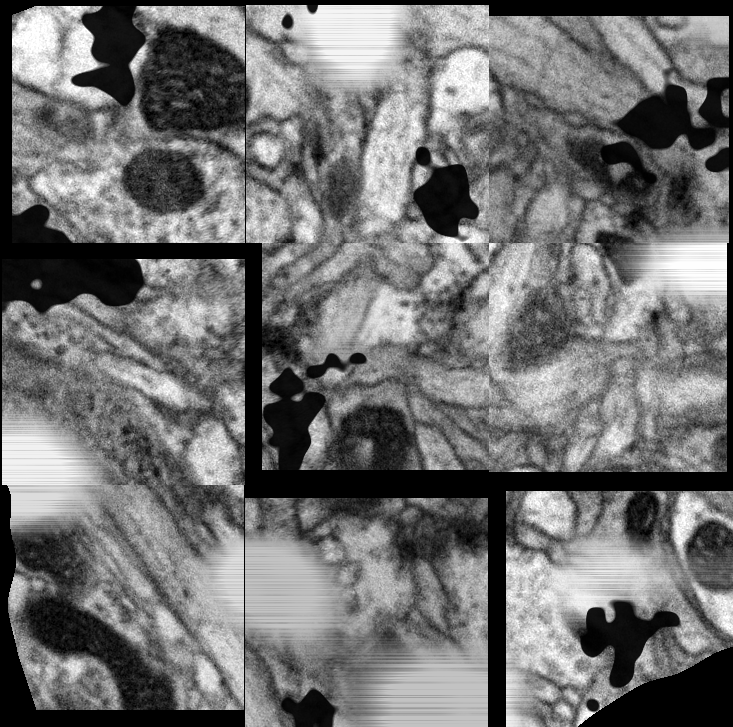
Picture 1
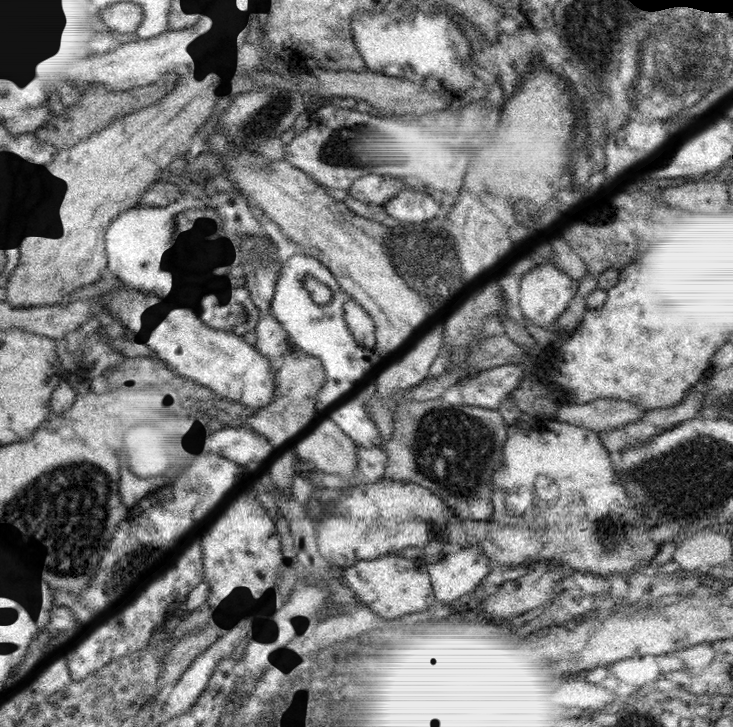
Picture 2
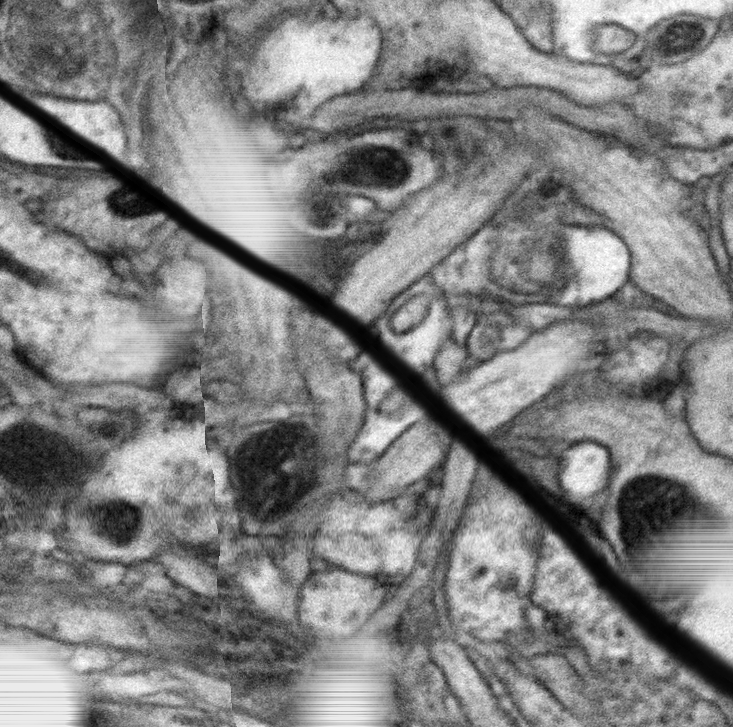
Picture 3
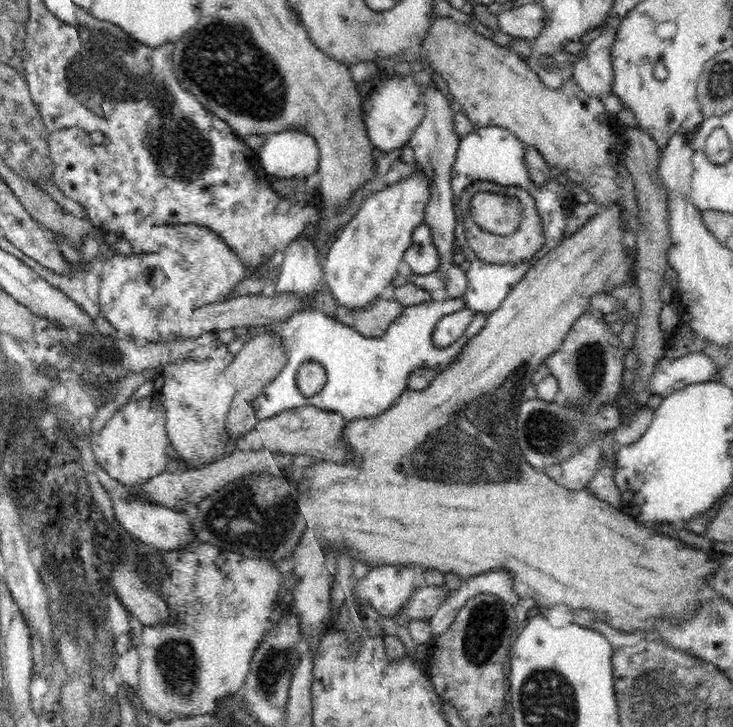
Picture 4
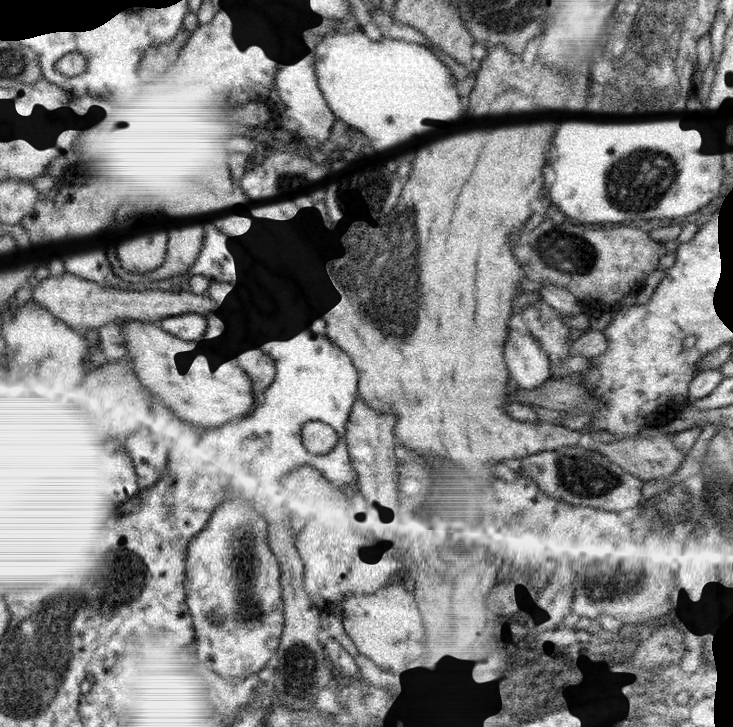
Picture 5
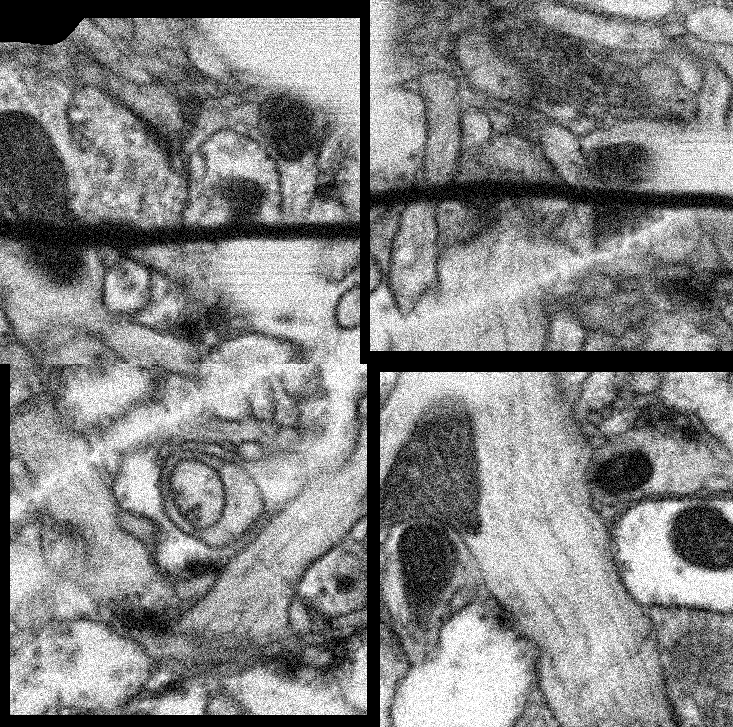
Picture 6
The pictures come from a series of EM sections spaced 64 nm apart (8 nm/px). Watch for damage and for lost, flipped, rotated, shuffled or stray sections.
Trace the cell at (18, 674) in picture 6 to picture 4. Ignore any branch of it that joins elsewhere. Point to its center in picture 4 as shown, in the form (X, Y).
(702, 14)

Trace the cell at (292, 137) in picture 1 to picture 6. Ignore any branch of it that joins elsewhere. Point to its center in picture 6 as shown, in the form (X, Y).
(126, 286)

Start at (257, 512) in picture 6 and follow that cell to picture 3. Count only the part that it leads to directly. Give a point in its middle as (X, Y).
(516, 238)

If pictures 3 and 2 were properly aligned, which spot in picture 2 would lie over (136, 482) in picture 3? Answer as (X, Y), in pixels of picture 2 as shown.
(595, 496)

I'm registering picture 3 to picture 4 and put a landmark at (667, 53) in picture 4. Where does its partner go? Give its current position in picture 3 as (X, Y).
(709, 92)

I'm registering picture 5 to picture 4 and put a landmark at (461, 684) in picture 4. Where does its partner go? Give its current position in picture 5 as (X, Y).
(617, 273)

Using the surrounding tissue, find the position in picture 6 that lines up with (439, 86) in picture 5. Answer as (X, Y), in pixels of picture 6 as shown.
(508, 695)

